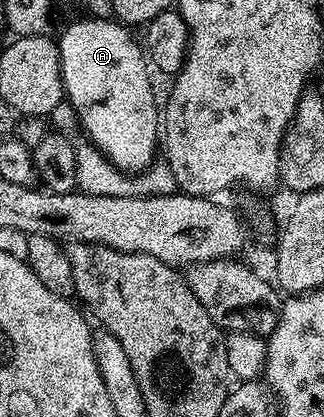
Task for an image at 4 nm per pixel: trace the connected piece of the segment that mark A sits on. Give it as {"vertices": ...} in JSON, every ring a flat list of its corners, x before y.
{"vertices":[[85,17,86,19,74,19,62,31,62,36,57,36,58,52,60,53,60,65,62,66,62,90,65,98,68,100,74,112,78,114,78,121,81,130,86,130,85,138,97,147,98,151,120,171,127,173,138,173,134,171,145,172,147,168,155,162,154,150,160,147,160,103,154,100,154,91,150,88,151,68,148,66,147,56,144,54,143,48,136,40,130,36,131,28,123,25,110,17]]}

